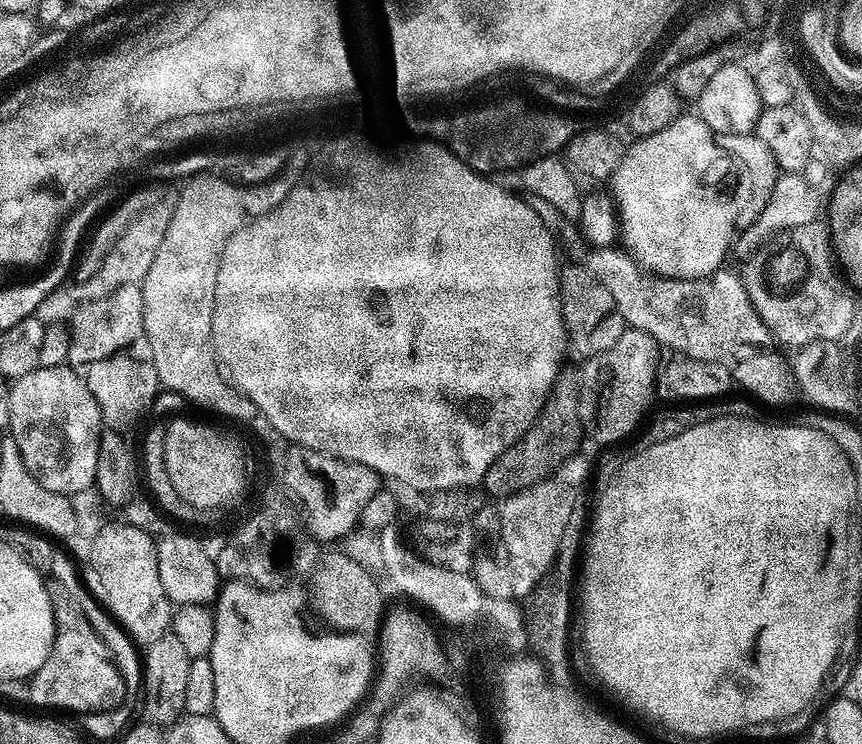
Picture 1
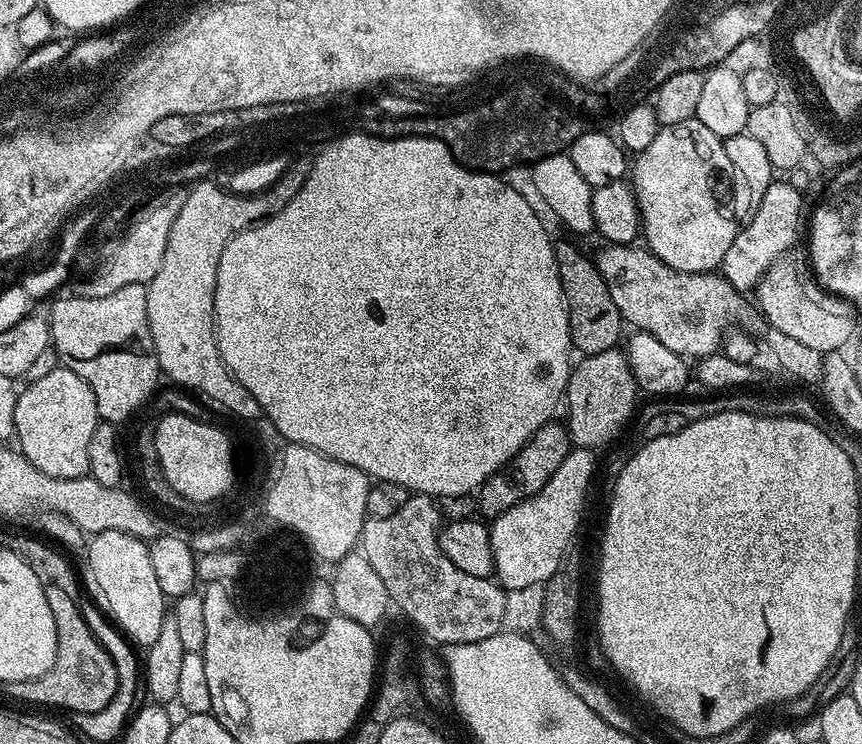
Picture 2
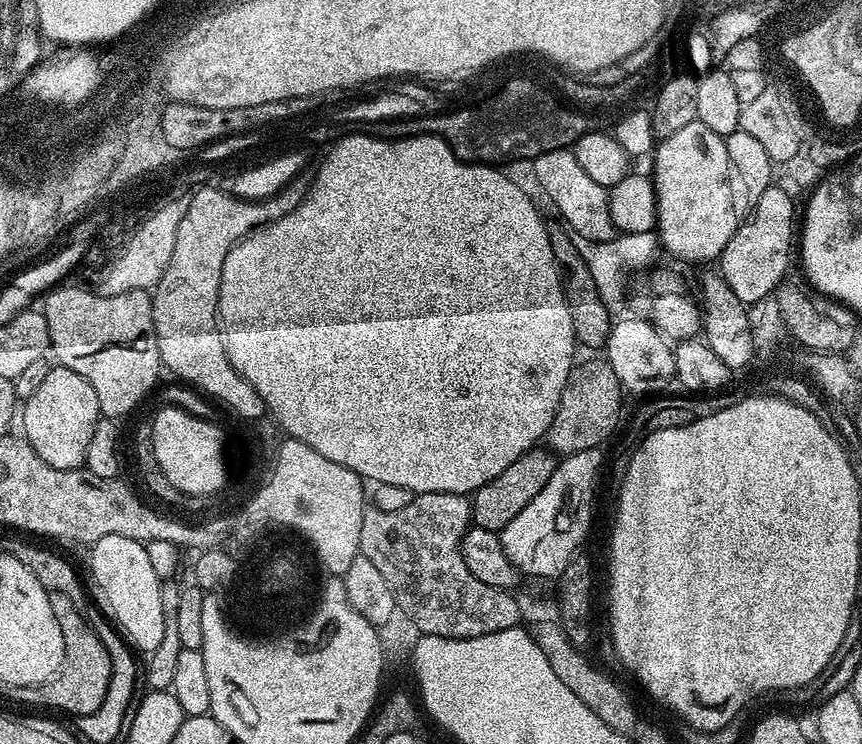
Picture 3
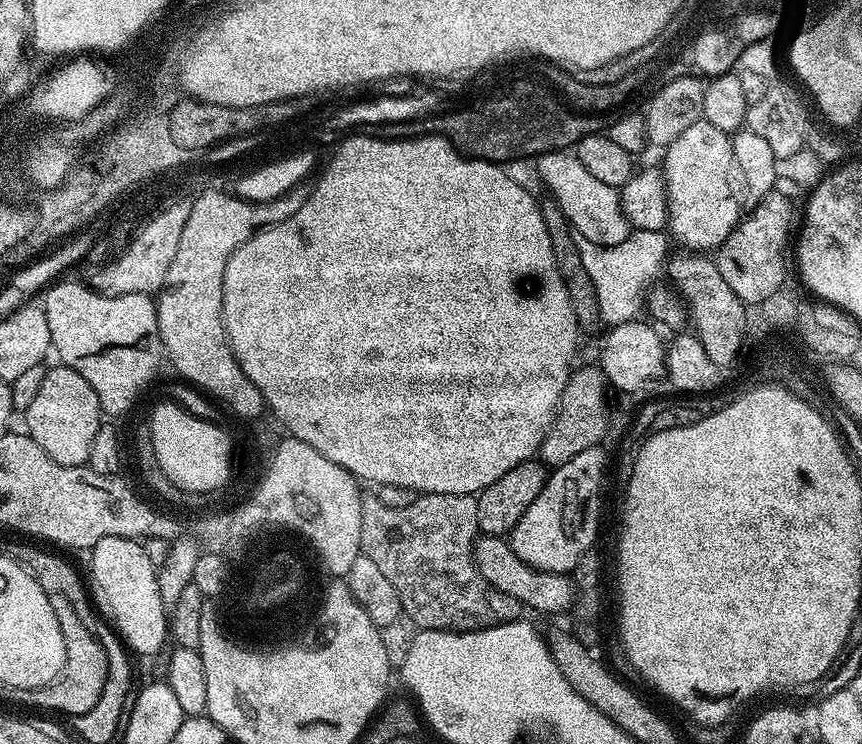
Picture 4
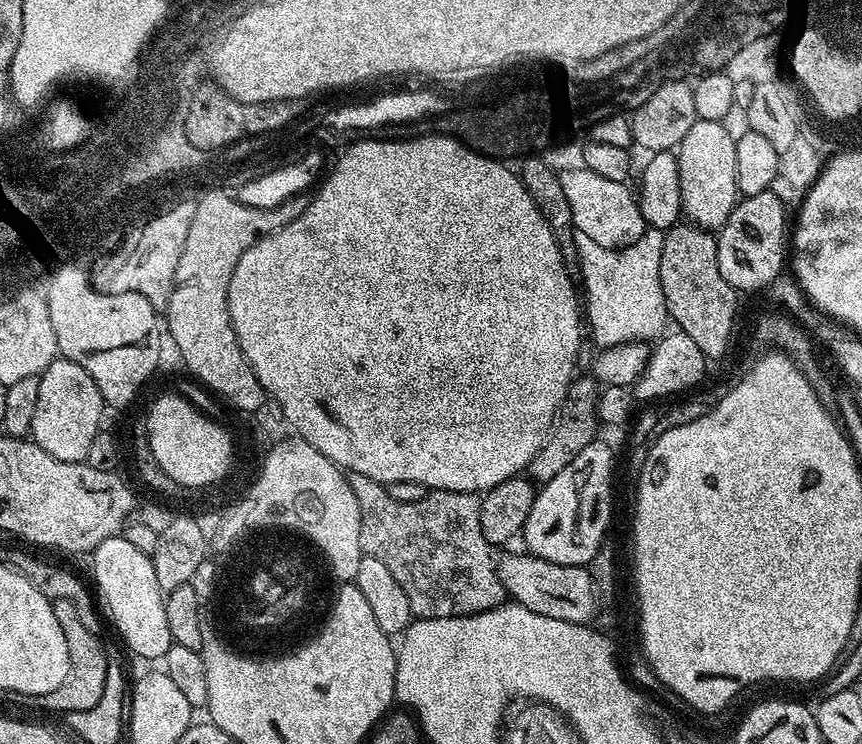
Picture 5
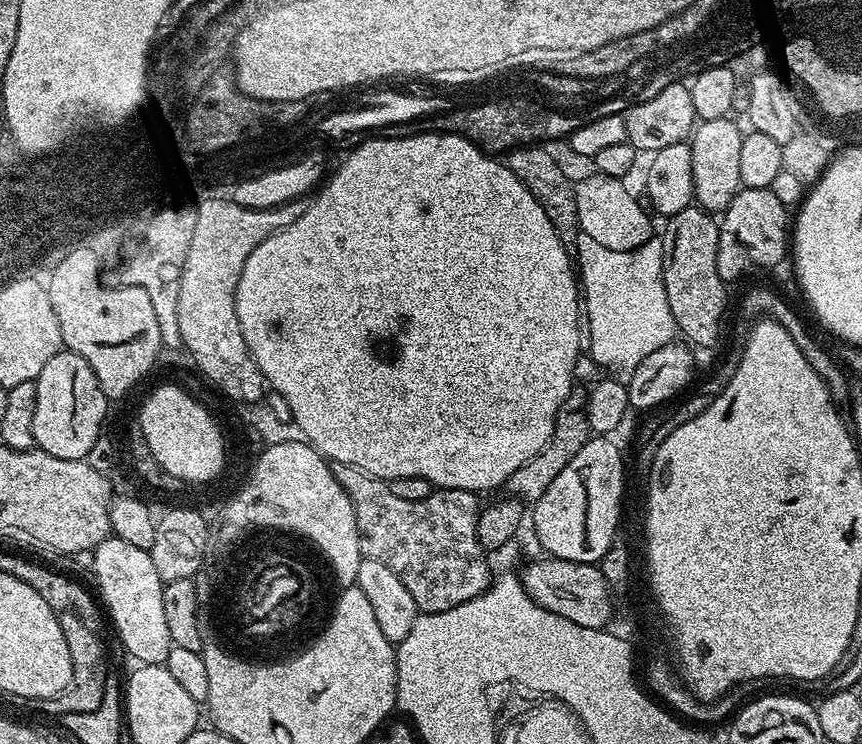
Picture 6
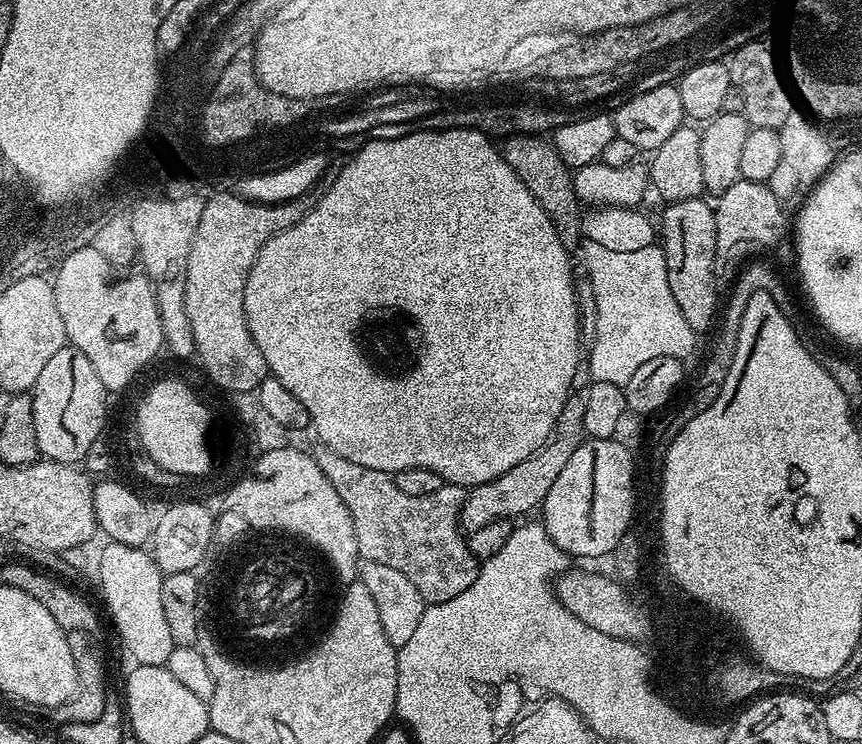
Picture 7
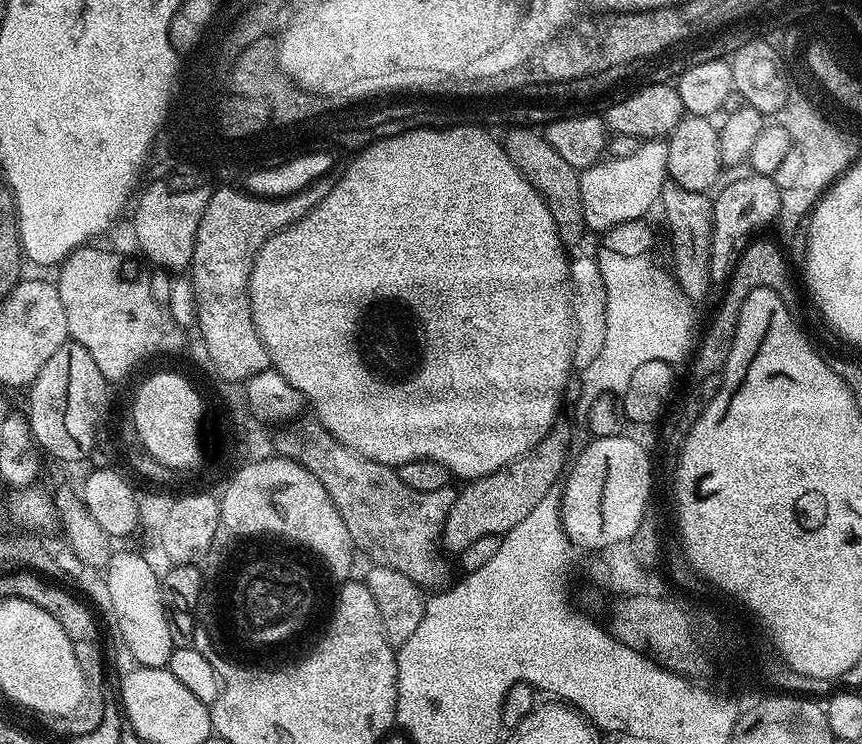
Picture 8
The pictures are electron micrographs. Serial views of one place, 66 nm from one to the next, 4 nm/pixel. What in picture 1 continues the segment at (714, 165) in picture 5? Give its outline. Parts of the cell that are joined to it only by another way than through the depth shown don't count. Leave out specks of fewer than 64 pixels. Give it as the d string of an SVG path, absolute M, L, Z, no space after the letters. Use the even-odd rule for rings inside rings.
M680 114L658 134L629 143L621 155L614 177L619 235L631 257L649 272L672 279L701 279L720 270L728 252L730 256L732 227L737 227L744 208L739 192L742 176L716 137L699 115Z

